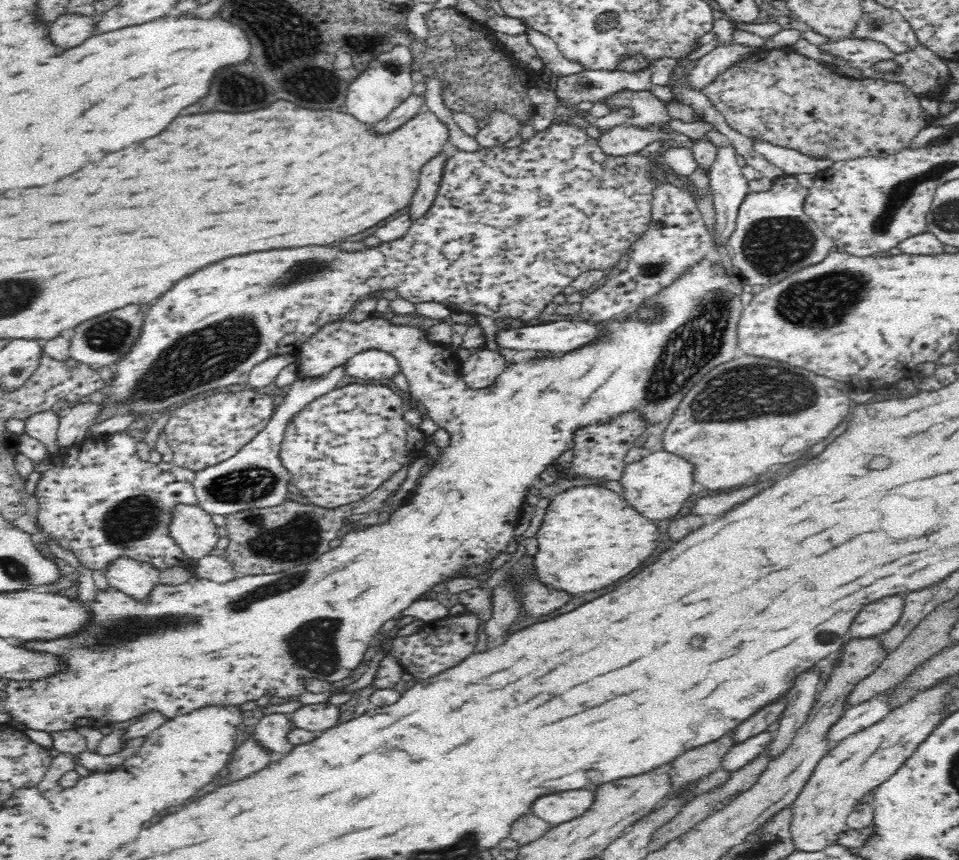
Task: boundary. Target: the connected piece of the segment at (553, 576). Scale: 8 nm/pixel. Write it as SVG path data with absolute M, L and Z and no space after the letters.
M582 485L566 489L552 498L548 512L538 530L538 552L534 554L533 576L545 589L562 590L568 596L584 596L588 592L602 590L632 570L636 570L654 550L658 540L658 528L632 508L628 508L620 494L606 490L604 485Z

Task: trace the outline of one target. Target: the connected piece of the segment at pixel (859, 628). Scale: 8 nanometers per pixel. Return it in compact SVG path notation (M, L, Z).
M894 596L866 606L864 612L860 612L856 622L852 624L848 632L848 640L877 638L892 630L902 617L904 605L904 600L900 596Z

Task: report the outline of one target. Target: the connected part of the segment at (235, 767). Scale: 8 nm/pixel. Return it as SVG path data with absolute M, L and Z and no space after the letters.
M255 738L244 741L234 750L232 758L229 759L230 780L240 780L252 772L262 770L264 766L270 764L270 760L272 760L272 752L266 749L260 741Z

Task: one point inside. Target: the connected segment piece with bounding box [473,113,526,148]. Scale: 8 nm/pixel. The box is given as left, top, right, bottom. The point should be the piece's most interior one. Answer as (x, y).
(501, 128)

